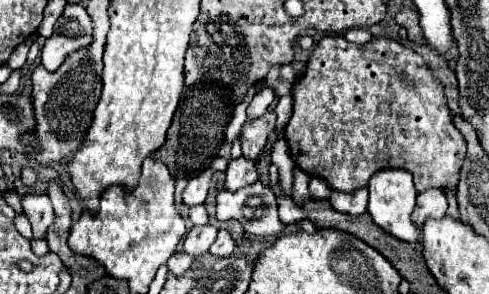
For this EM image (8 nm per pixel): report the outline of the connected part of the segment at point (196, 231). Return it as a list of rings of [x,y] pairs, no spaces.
[[[212,224],[194,226],[184,238],[184,252],[194,258],[204,256],[208,252],[208,248],[212,246],[212,242],[216,240],[216,234],[218,234],[218,228]]]

